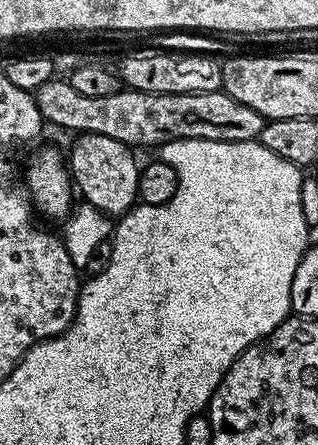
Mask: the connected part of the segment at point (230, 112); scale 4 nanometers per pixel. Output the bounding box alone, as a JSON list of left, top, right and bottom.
[34,78,265,149]

